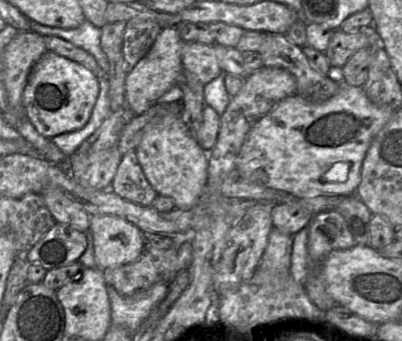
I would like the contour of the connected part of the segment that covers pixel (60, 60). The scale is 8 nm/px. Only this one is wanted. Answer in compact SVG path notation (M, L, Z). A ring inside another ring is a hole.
M47 50L33 66L23 90L25 117L48 138L80 130L91 117L99 91L99 79L90 69Z

